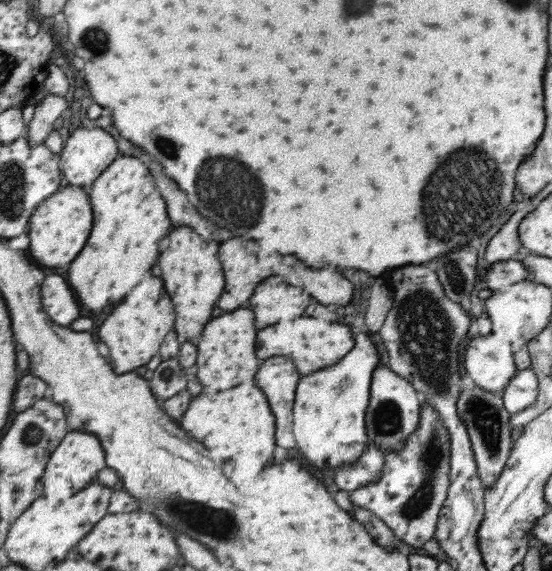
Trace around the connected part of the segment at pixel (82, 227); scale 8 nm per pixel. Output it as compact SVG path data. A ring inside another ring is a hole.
M68 185L37 205L37 209L29 219L27 233L30 241L26 251L34 261L37 259L47 267L70 265L87 243L91 227L93 227L93 208L89 193L79 186Z

